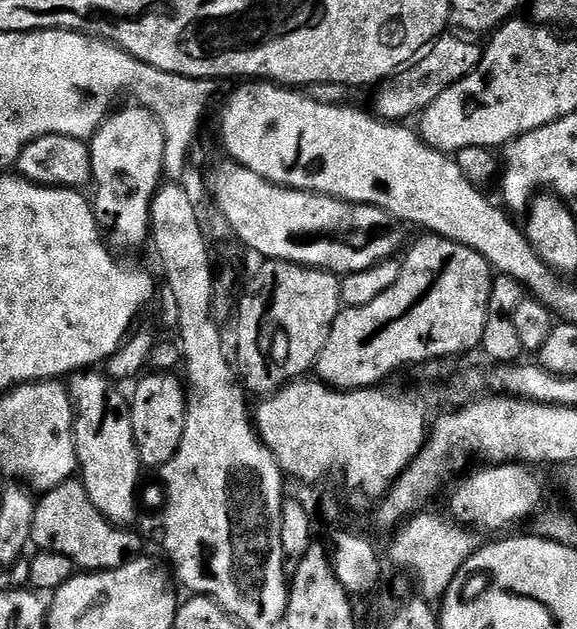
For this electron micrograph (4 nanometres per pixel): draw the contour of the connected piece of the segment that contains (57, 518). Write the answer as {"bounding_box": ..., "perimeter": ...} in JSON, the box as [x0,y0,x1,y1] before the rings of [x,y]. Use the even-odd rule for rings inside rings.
{"bounding_box":[31,480,141,572],"perimeter":[[[79,480],[63,482],[58,488],[39,495],[34,508],[31,545],[36,550],[58,552],[66,556],[80,572],[118,569],[132,559],[141,557],[140,538],[131,529],[108,522],[86,496],[84,483]]]}

